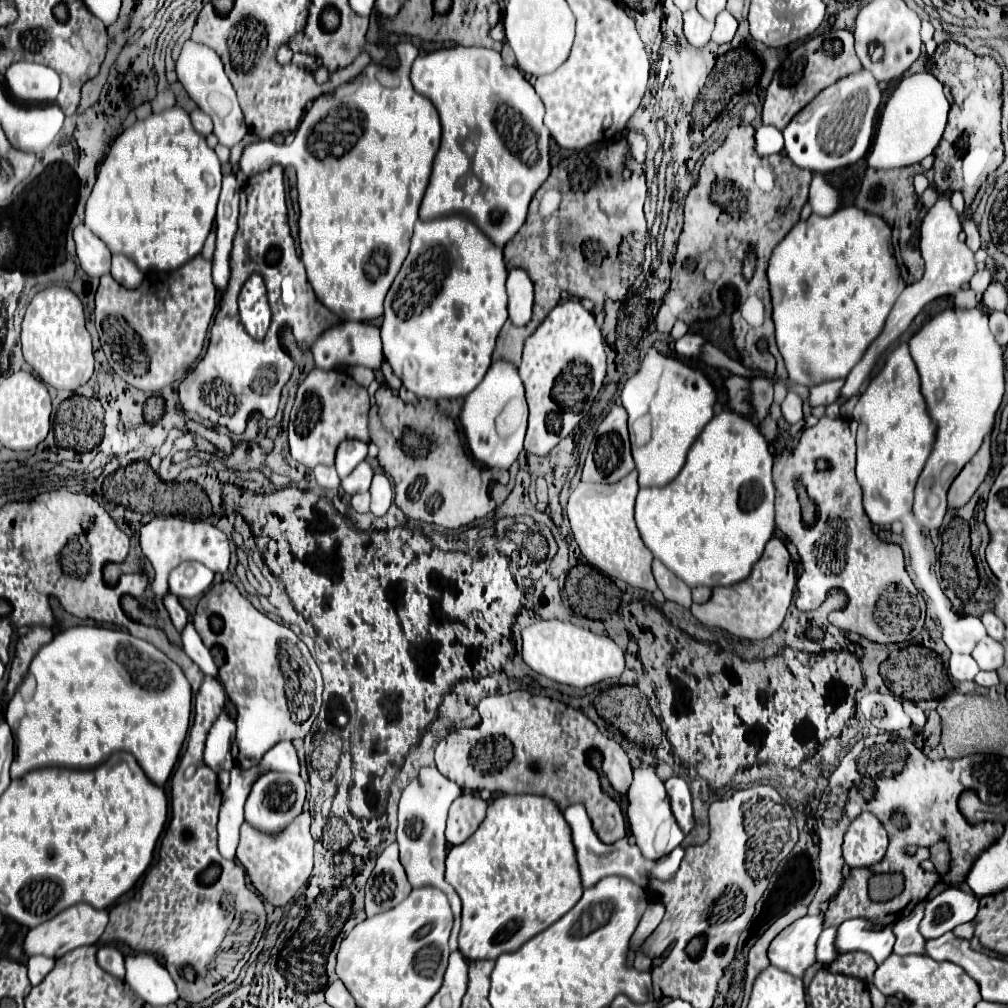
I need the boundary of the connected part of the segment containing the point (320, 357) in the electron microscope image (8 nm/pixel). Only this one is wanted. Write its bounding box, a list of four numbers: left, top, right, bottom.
[312,322,384,370]

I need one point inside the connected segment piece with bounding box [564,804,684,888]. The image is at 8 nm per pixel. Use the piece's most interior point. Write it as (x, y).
(596, 859)

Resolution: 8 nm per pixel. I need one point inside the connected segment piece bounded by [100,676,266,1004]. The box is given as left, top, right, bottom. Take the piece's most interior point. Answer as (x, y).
(184, 913)

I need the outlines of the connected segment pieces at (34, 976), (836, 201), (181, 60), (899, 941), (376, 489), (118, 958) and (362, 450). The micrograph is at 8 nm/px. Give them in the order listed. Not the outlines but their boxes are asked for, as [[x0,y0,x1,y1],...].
[[28,956,54,986],[810,174,842,216],[176,40,248,148],[894,904,924,954],[370,474,392,516],[96,946,124,978],[336,440,368,478]]

